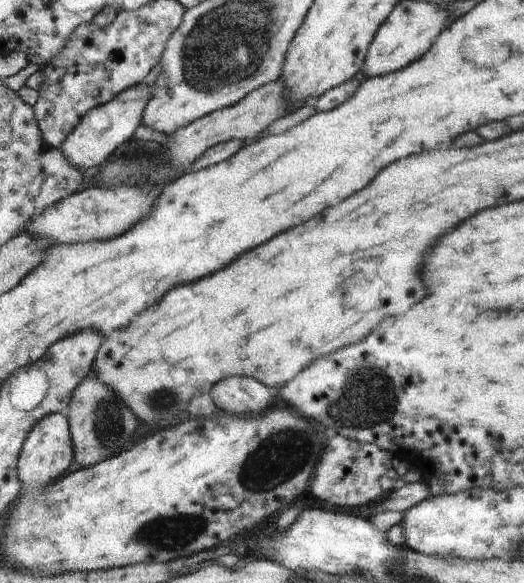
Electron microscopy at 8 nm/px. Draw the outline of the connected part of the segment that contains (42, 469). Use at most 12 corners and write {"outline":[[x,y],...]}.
{"outline":[[62,414],[28,436],[20,477],[40,490],[61,480],[74,442]]}

